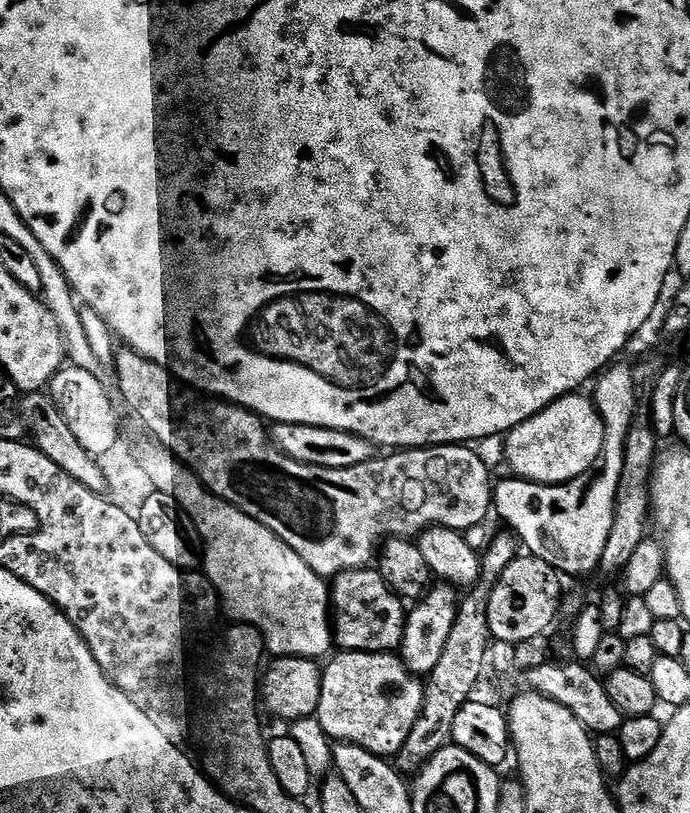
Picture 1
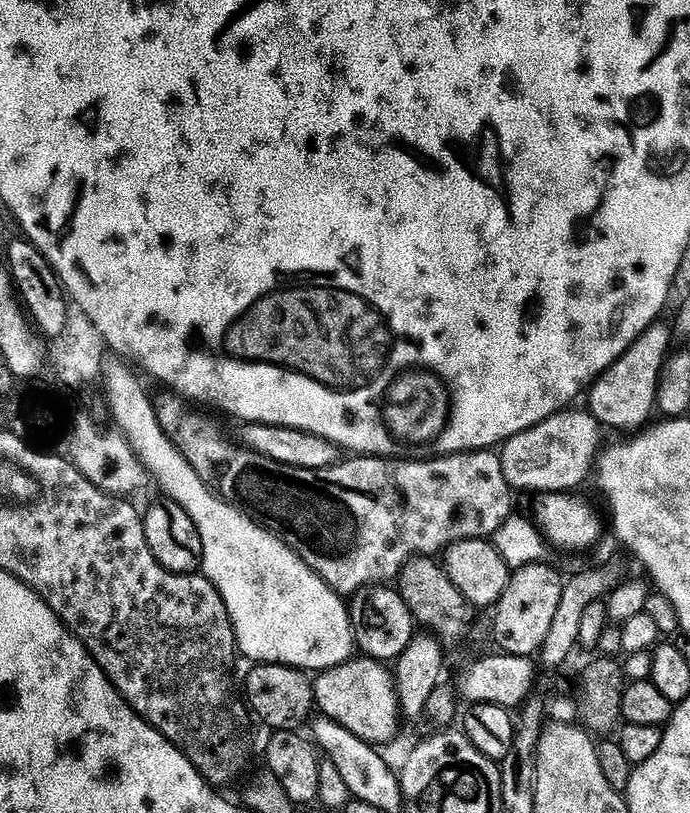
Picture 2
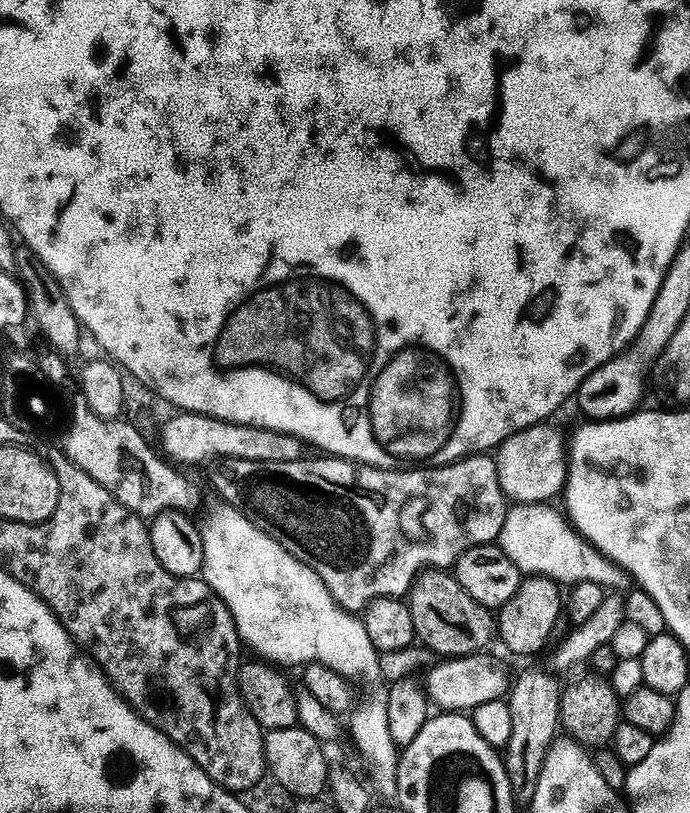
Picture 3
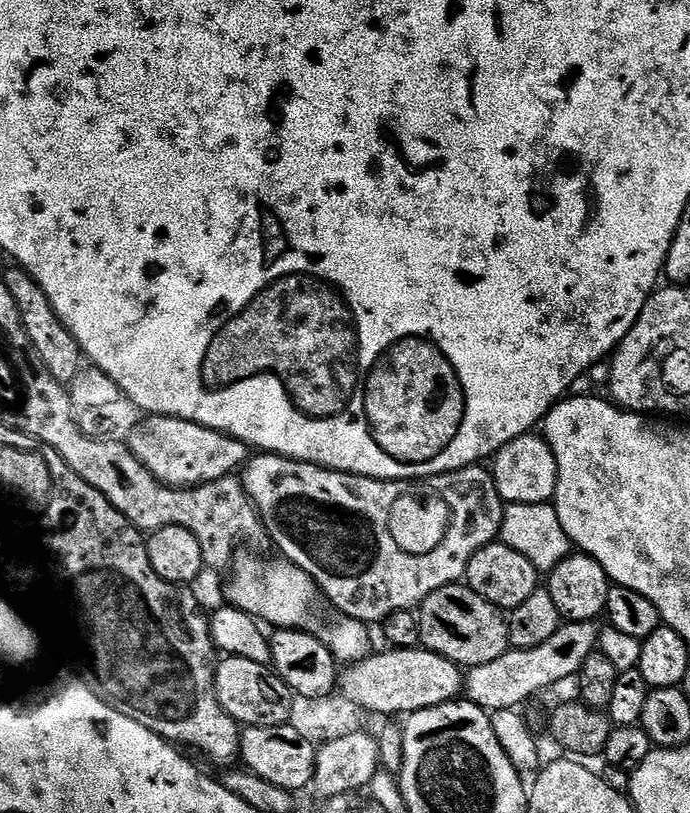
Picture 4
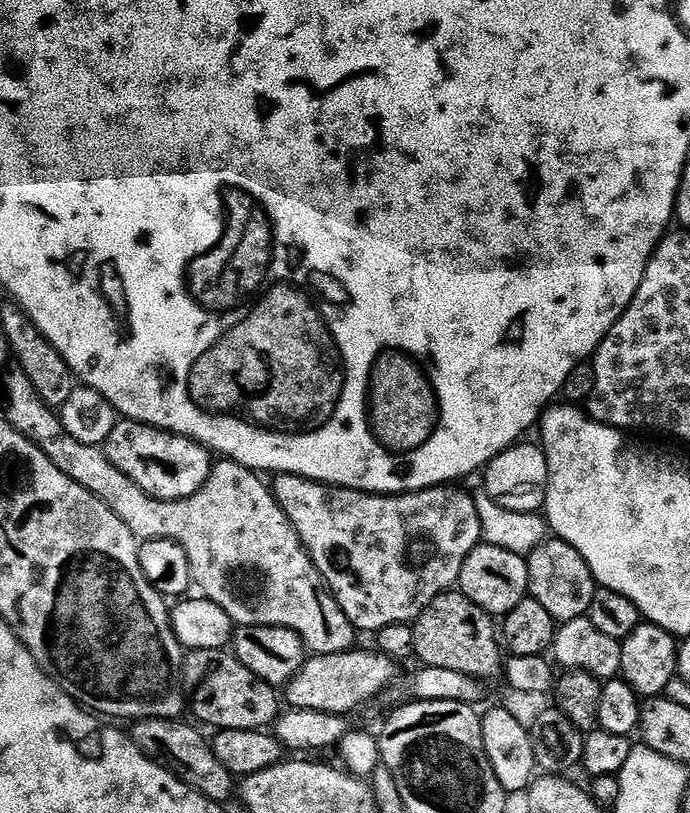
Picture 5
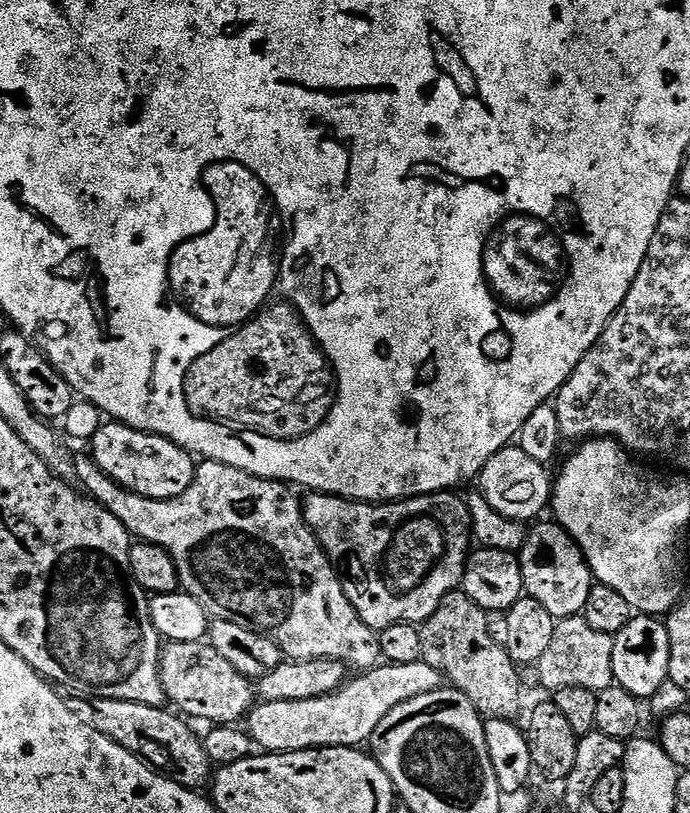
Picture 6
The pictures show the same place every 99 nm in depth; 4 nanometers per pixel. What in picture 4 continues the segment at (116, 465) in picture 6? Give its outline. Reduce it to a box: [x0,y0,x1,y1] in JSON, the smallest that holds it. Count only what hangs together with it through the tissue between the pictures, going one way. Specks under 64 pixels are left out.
[126,416,250,490]

